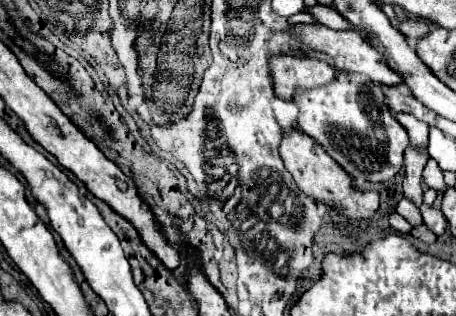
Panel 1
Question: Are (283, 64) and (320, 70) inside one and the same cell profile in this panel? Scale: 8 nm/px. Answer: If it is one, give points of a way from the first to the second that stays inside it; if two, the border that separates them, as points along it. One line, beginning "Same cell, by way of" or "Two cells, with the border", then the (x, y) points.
Same cell, by way of (302, 65)

